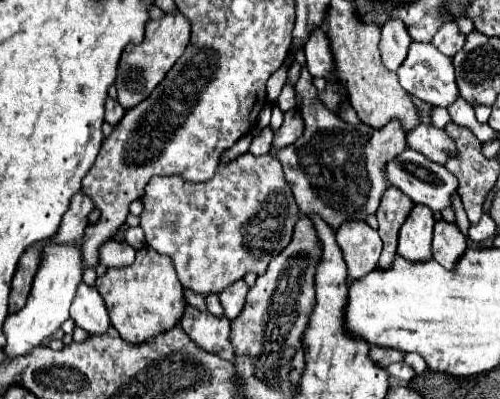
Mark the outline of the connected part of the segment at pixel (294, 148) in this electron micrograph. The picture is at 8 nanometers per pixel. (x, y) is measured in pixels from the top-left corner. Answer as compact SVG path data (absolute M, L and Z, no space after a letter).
M303 63L301 77L295 83L295 91L297 91L297 107L301 107L301 113L305 119L305 131L303 131L301 139L297 139L293 145L283 147L279 151L273 147L269 153L281 161L285 179L293 187L293 195L295 195L295 201L297 201L301 213L303 215L319 215L331 229L337 229L341 223L351 221L351 219L365 221L367 215L377 211L379 201L387 189L387 181L383 177L383 165L387 161L391 161L393 157L397 157L403 149L407 149L405 131L403 131L401 123L397 119L391 119L385 127L375 129L361 121L357 125L343 121L337 113L329 111L323 105L323 101L319 99L319 91L313 85L313 75L307 71L305 63Z

